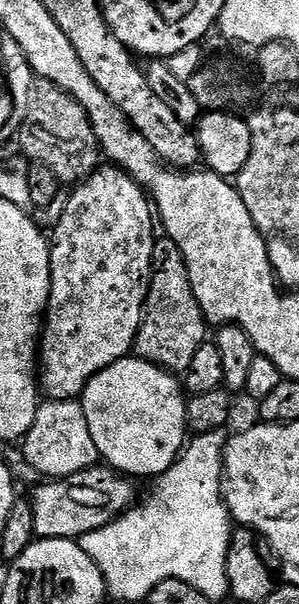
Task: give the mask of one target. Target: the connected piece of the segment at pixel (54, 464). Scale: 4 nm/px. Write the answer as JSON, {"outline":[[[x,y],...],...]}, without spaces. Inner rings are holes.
{"outline":[[[76,400],[71,402],[45,401],[37,409],[36,415],[34,416],[34,424],[28,429],[28,433],[24,435],[22,445],[24,445],[25,460],[38,473],[44,474],[40,476],[48,480],[70,480],[78,472],[88,470],[91,466],[97,465],[101,461],[98,444],[94,444],[94,436],[90,436],[90,424],[86,424],[84,407]]]}

